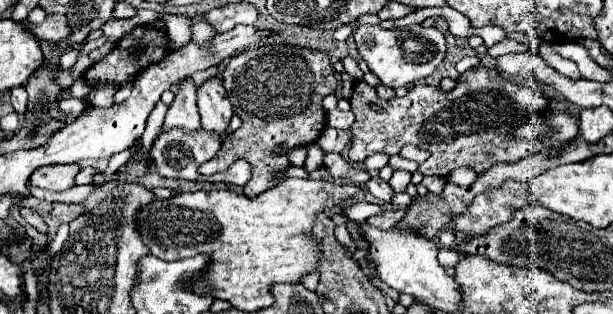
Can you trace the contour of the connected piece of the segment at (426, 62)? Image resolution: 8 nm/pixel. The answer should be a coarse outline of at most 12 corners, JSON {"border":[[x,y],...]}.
{"border":[[357,26],[361,58],[389,88],[427,78],[445,58],[435,26]]}

